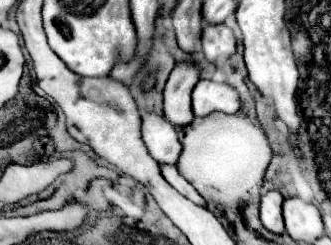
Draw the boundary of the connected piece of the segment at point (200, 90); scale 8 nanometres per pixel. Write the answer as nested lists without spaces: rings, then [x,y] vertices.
[[[199,80],[193,88],[193,114],[207,116],[211,112],[235,114],[239,110],[239,94],[225,84]]]

